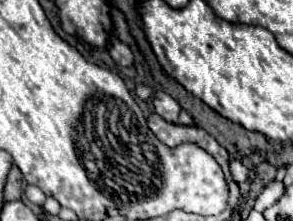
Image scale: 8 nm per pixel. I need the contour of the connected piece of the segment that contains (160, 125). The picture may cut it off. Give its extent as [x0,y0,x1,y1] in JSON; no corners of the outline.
[148,112,230,172]

